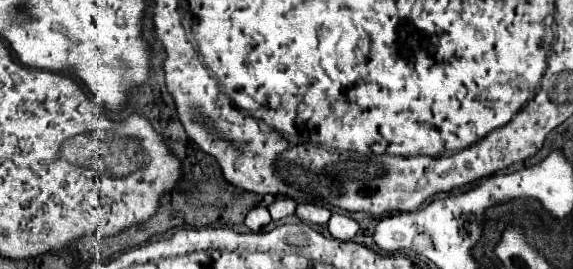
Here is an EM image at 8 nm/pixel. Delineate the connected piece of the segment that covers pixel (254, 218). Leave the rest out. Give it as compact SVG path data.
M254 207L248 215L246 215L246 221L244 225L250 229L250 231L262 231L268 223L270 223L270 213L266 207Z

